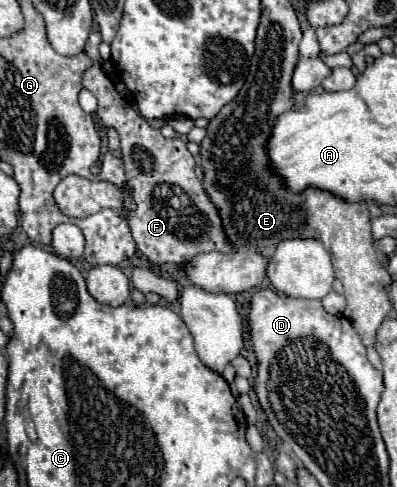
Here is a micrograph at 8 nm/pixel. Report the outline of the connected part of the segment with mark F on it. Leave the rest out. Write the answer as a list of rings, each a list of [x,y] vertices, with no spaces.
[[[92,31],[86,41],[86,53],[92,59],[92,67],[82,75],[82,85],[98,99],[98,117],[106,127],[114,127],[120,135],[122,161],[126,171],[126,185],[130,187],[130,197],[134,209],[128,211],[128,227],[136,241],[136,247],[152,263],[184,263],[198,253],[220,251],[230,253],[236,247],[226,239],[222,231],[222,219],[218,219],[218,209],[210,203],[200,179],[194,173],[196,159],[186,149],[182,137],[166,139],[160,129],[146,123],[144,117],[126,105],[118,95],[112,81],[100,69],[100,33]]]

